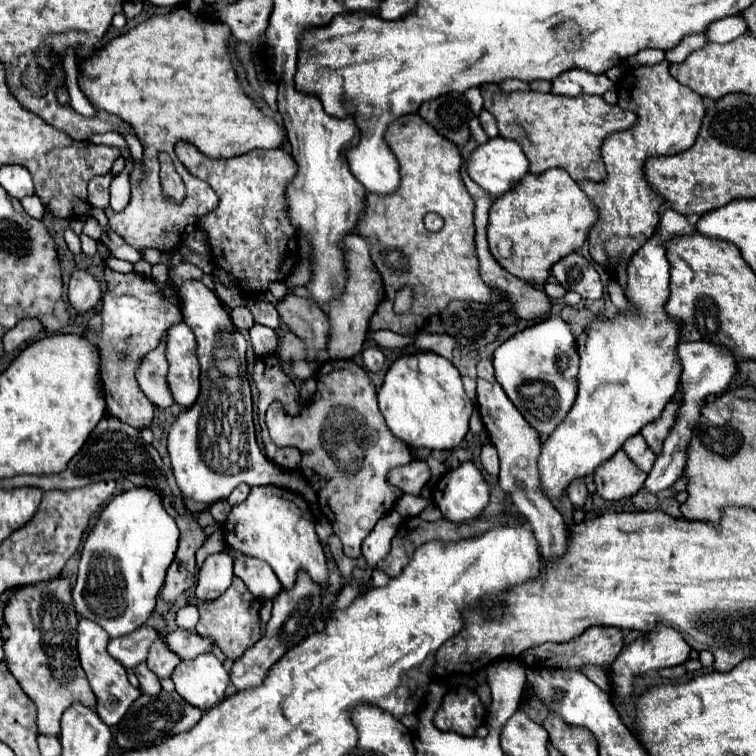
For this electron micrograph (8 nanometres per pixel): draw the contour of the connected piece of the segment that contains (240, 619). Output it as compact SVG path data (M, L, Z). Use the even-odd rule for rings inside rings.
M236 577L228 591L218 597L216 601L196 601L196 597L188 597L188 603L194 603L200 611L200 621L196 625L196 633L202 637L212 639L228 661L236 661L248 647L252 647L260 637L260 599L252 597L246 589L246 585Z

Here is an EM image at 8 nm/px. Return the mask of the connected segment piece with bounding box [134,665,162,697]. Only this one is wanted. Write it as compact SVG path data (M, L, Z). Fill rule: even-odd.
M138 665L136 669L134 669L134 673L136 673L136 677L138 677L138 681L140 681L140 689L142 689L142 693L148 693L148 695L158 695L160 691L162 691L162 687L160 687L160 679L146 667L146 665Z

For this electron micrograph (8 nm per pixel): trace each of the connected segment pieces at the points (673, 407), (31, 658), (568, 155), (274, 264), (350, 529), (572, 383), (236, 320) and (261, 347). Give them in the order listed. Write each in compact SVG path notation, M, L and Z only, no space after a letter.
M670 401L670 403L664 407L662 415L660 415L656 421L648 423L648 425L640 431L640 433L644 435L648 447L650 447L654 453L660 453L660 445L662 445L664 437L668 435L668 429L672 429L672 425L674 425L674 421L676 421L678 407L680 407L680 403Z
M52 579L40 585L20 587L4 609L4 621L10 629L10 637L4 643L6 665L22 691L38 707L38 733L58 737L60 717L72 703L96 709L96 695L88 685L76 653L78 615L72 605L70 581Z
M482 85L484 109L498 121L500 137L516 141L526 149L530 173L544 173L552 167L564 169L574 181L604 181L606 169L600 155L602 141L616 131L626 131L636 123L636 113L624 111L618 105L608 105L598 95L554 95L540 91L504 93L498 85Z
M186 141L176 143L176 155L184 163L184 167L196 177L204 179L220 199L218 207L208 211L200 221L200 227L208 233L214 263L232 273L240 281L240 289L244 289L244 293L260 293L262 289L268 289L270 281L284 281L294 267L294 257L298 251L294 229L290 227L290 221L286 217L286 203L284 203L284 189L298 171L296 161L282 149L250 151L246 155L230 159L210 159Z
M330 359L318 369L316 381L318 381L318 391L314 393L312 401L306 405L306 409L300 415L290 417L284 413L280 403L272 403L266 411L266 425L270 429L270 439L278 447L300 449L302 453L300 471L304 477L308 477L314 483L322 479L326 481L324 487L318 491L320 511L332 523L334 533L342 539L344 553L356 559L356 557L362 557L360 545L366 539L366 535L374 529L374 525L384 515L384 511L388 511L388 507L394 507L396 501L402 497L402 491L388 483L386 479L388 471L398 465L408 465L412 461L412 453L410 453L410 447L404 441L396 439L386 427L384 417L378 409L376 389L372 385L372 379L356 361L352 359L332 361Z
M552 315L548 321L528 327L504 341L494 351L494 369L496 381L540 435L550 435L574 405L578 391L578 351L568 323L560 317Z
M234 307L232 313L232 323L238 327L238 329L250 329L254 325L254 319L252 319L252 313L246 309L246 307Z
M255 324L249 331L252 348L257 356L273 354L277 348L278 335L274 329Z

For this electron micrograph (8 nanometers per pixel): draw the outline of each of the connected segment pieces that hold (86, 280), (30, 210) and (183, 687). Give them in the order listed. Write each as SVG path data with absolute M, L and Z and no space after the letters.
M76 269L70 277L68 299L78 313L94 309L102 299L100 281L88 269Z
M32 195L32 197L26 197L26 199L22 199L21 205L24 209L26 209L26 213L28 213L30 217L42 219L42 215L44 215L44 207L42 207L42 203L40 203L40 199L38 199L36 195Z
M202 653L196 659L180 661L172 673L172 681L176 683L176 693L180 697L190 705L208 711L226 697L230 675L216 655Z

